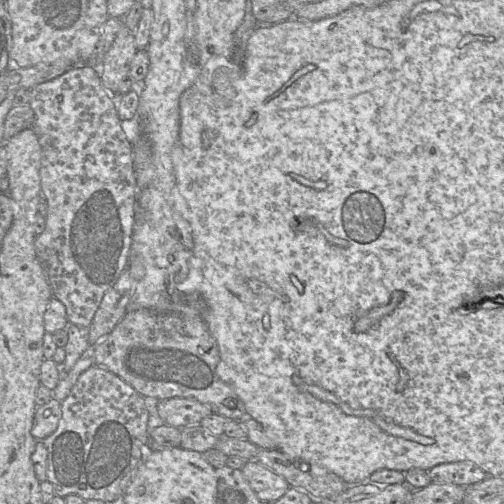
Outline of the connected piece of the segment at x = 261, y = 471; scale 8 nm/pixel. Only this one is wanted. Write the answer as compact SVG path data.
M257 460L247 461L241 471L259 499L269 503L281 498L290 487L284 477Z

